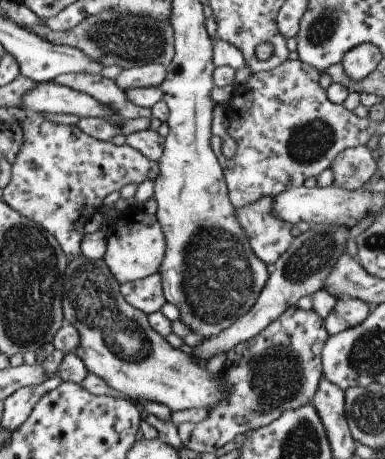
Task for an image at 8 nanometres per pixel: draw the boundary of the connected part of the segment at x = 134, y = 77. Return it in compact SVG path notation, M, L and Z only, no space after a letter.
M148 63L121 71L114 82L122 90L127 91L127 89L160 87L165 77L167 77L165 65Z

